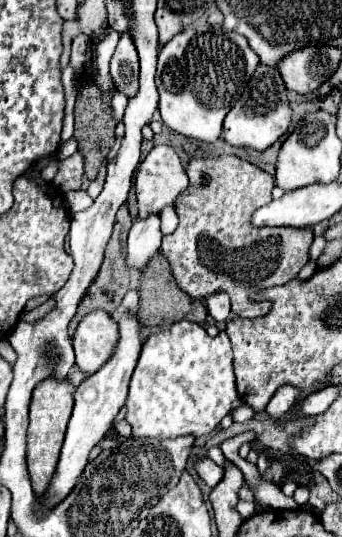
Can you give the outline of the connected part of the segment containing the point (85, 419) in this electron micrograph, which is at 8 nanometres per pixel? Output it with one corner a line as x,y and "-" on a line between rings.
123,312
117,324
119,324
119,342
115,346
115,352
103,364
103,368
99,368
95,374
87,376
77,386
75,408
73,408
73,416
71,416
69,426
67,426
65,444
61,448
61,458
59,458
59,464
57,464
57,472
51,480
51,486
49,486
47,494
39,502
39,508
43,508
43,510
51,510
55,504
59,504
71,492
71,488
75,486
75,482
81,476
83,468
87,466
89,452
109,432
109,428
113,426
115,416
119,414
119,410
123,408
123,404
127,400
129,380
133,376
133,370
135,370
135,364
139,360
139,352
141,352
141,346
143,346
141,322
139,322
137,312

